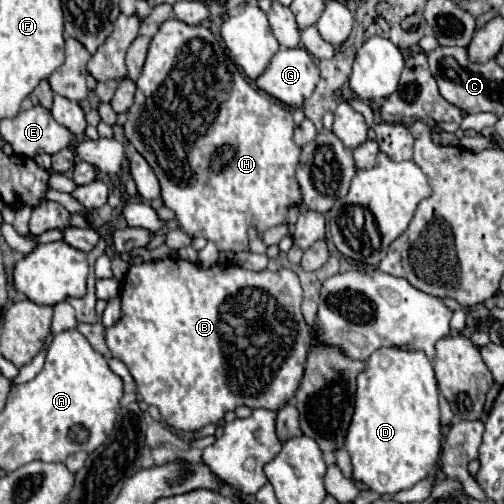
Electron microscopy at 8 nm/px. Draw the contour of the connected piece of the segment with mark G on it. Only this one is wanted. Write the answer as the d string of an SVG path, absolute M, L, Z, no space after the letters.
M281 48L255 84L283 104L299 108L311 96L317 80L319 68L305 48Z

